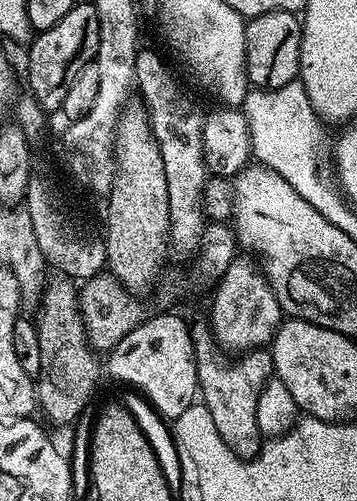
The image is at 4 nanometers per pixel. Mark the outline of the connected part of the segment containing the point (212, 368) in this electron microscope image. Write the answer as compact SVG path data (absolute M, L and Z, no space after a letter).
M201 338L195 341L199 395L210 410L210 418L214 418L214 430L218 430L222 442L226 442L233 455L255 458L260 455L262 447L262 437L258 430L258 396L262 394L266 382L274 376L272 353L268 350L253 350L241 355L237 364L224 368L223 362L212 353L213 345L209 344Z

